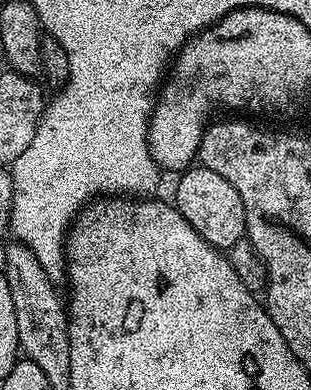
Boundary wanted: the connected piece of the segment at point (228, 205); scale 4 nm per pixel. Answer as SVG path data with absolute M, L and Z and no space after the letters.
M190 167L181 174L178 186L174 189L172 204L178 208L180 215L196 227L196 233L210 245L223 251L229 251L237 241L246 236L246 216L244 215L244 199L240 199L240 191L211 169Z

